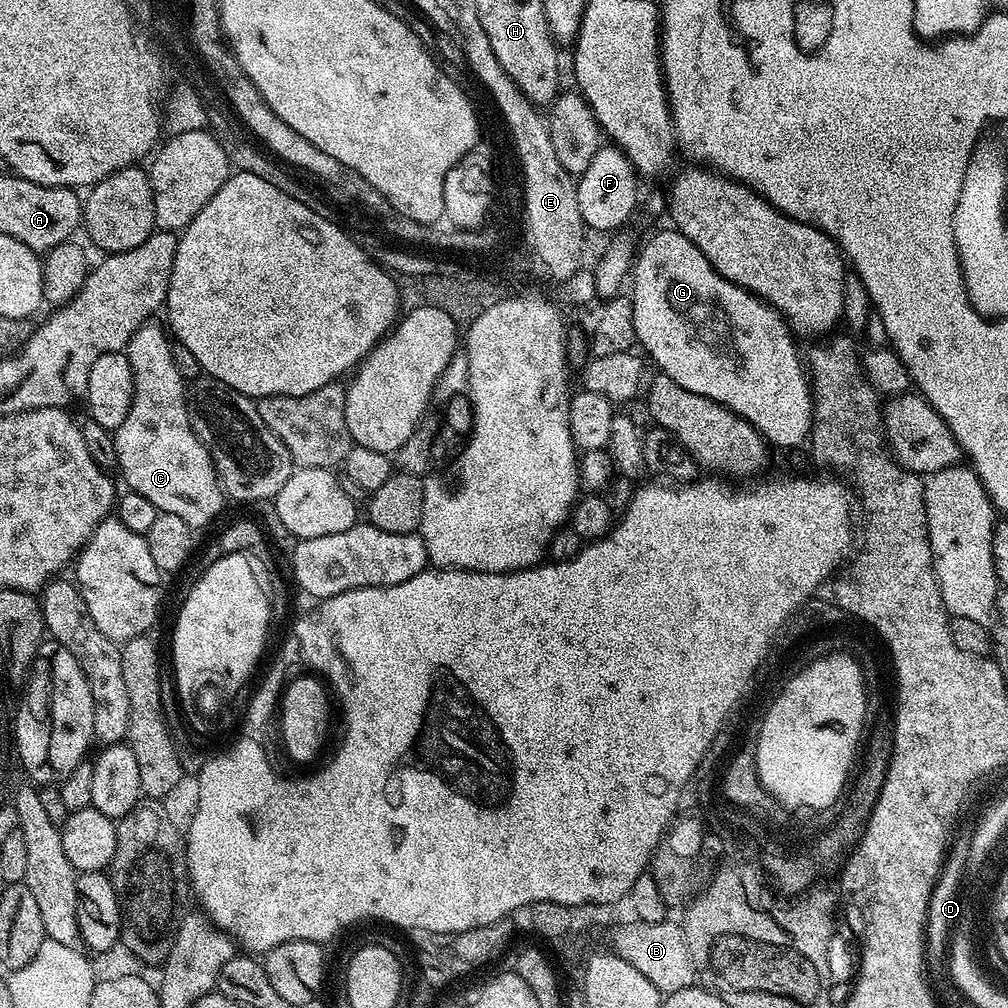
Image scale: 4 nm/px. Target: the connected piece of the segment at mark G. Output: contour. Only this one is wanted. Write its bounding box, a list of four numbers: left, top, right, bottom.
[631,230,812,448]

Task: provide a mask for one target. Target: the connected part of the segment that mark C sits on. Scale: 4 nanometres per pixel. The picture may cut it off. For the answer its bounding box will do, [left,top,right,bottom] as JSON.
[114,322,226,530]

